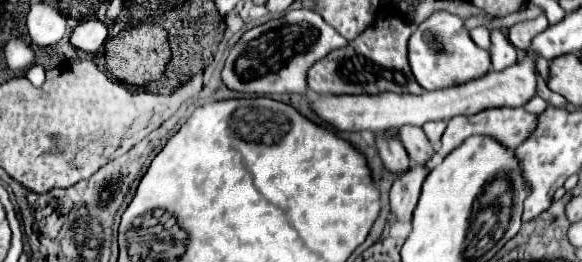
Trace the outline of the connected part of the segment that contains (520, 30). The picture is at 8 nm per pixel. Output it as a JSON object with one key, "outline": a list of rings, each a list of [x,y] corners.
{"outline":[[[544,16],[540,18],[534,18],[534,20],[528,20],[528,22],[520,22],[516,26],[512,26],[508,30],[508,38],[510,42],[520,48],[520,50],[528,50],[530,48],[530,42],[536,34],[540,34],[542,30],[548,28],[548,20]]]}

